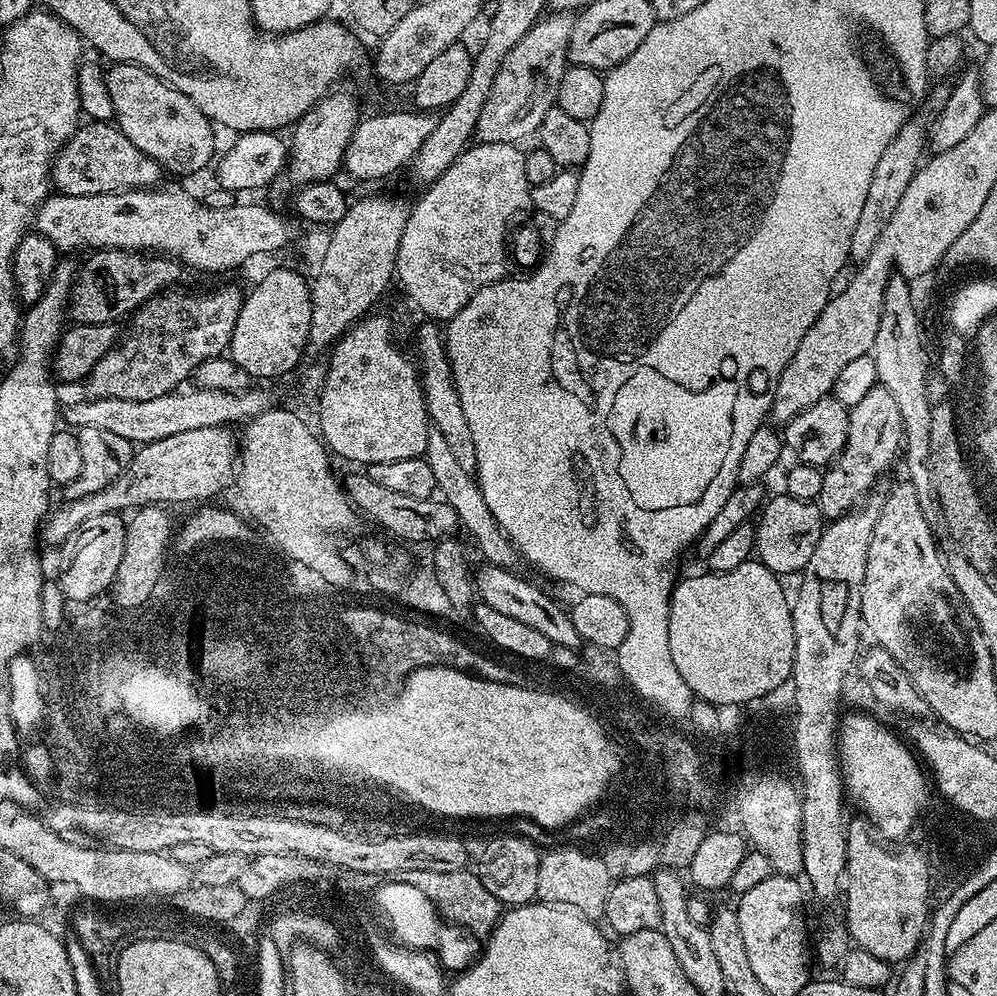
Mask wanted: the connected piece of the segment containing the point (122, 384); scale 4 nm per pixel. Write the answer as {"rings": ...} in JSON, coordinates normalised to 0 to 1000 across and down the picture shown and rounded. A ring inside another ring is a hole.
{"rings":[[[225,285],[206,297],[188,297],[178,291],[165,291],[140,306],[131,318],[129,337],[112,348],[99,363],[92,368],[86,379],[87,397],[92,400],[130,400],[145,402],[146,400],[162,400],[162,396],[176,394],[182,389],[185,381],[192,379],[197,369],[208,361],[224,358],[230,352],[235,335],[235,327],[239,323],[239,315],[245,306],[246,294],[241,293],[237,285]]]}

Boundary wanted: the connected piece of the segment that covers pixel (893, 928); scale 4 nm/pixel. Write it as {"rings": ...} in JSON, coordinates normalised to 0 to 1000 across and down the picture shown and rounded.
{"rings":[[[867,821],[852,822],[849,827],[851,870],[845,924],[851,930],[851,939],[858,951],[877,958],[877,962],[885,962],[892,966],[906,966],[914,962],[924,951],[929,933],[933,928],[933,908],[927,905],[927,863],[923,863],[919,855],[911,855],[911,859],[891,859],[891,855],[883,855],[883,851],[879,851],[879,847],[875,847],[875,843],[867,839],[869,828],[871,824]]]}

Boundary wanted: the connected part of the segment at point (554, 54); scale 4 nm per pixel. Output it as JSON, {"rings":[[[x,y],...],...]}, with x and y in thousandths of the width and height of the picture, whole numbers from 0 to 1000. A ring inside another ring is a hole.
{"rings":[[[569,12],[547,14],[527,34],[524,42],[508,54],[495,78],[495,86],[491,86],[487,106],[483,106],[483,114],[479,114],[476,140],[480,144],[521,146],[522,141],[541,134],[544,118],[548,118],[550,111],[558,107],[560,86],[564,82],[566,69],[572,64],[570,43],[574,22],[575,17]]]}

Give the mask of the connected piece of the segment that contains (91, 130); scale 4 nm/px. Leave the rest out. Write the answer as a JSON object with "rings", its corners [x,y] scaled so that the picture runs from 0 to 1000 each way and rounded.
{"rings":[[[91,121],[81,126],[56,154],[50,181],[61,196],[84,198],[128,192],[130,189],[155,188],[161,182],[160,176],[160,165],[143,155],[116,126],[109,121]]]}

